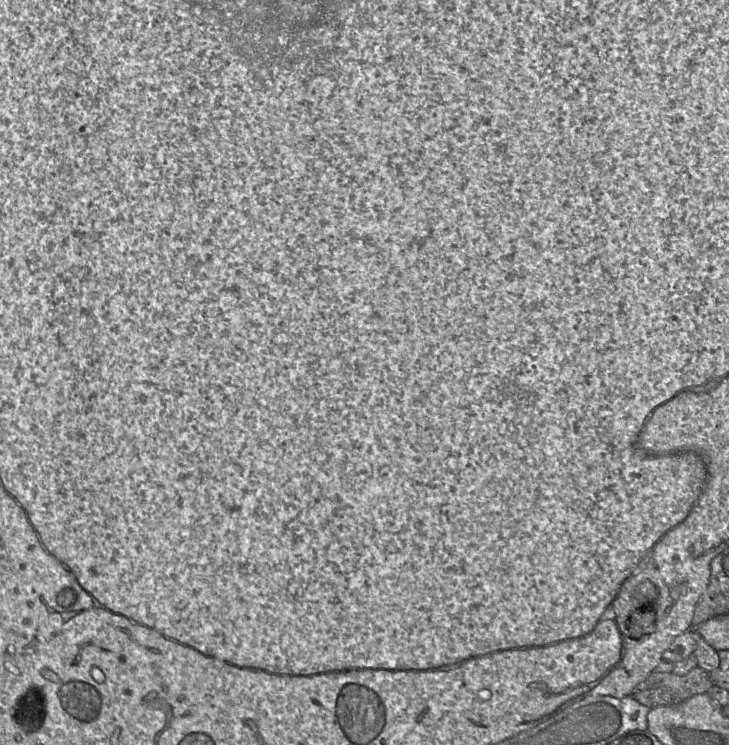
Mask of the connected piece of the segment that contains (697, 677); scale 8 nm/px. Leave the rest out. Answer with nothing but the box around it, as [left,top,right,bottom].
[631,666,712,709]

